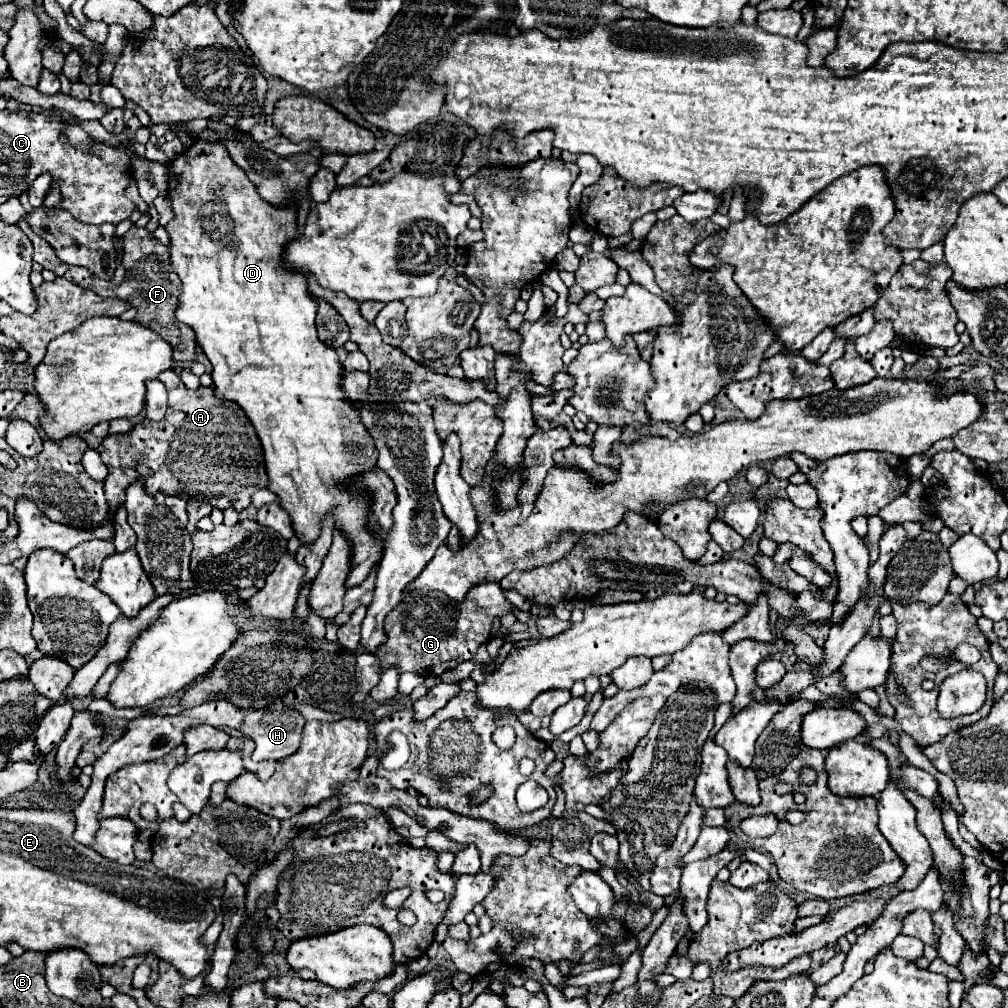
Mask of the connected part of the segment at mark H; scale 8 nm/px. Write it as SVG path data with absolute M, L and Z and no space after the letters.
M252 710L246 712L242 726L238 728L244 736L256 742L252 760L282 760L298 750L302 738L304 716L298 710Z

